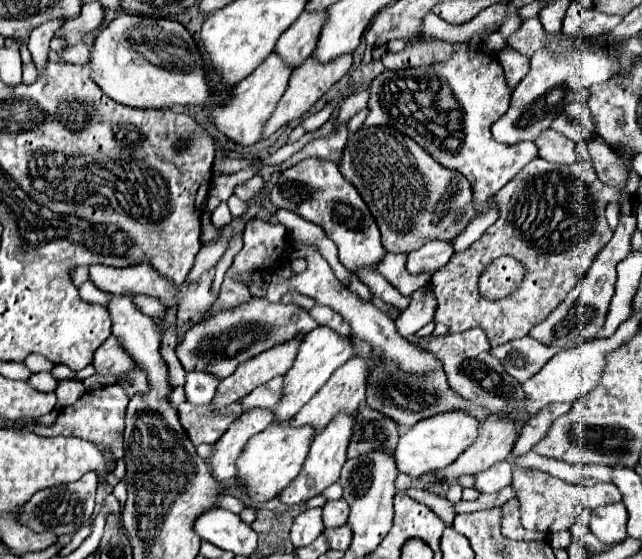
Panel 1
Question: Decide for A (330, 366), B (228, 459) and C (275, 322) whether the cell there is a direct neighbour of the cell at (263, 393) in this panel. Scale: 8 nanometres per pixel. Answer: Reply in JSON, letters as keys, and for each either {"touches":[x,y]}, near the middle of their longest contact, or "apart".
{"A":{"touches":[280,393]},"B":{"touches":[256,408]},"C":"apart"}

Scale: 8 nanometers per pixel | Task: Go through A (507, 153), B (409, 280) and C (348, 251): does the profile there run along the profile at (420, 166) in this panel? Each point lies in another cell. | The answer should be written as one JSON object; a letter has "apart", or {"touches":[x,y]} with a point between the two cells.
{"A":{"touches":[432,157]},"B":{"touches":[397,252]},"C":{"touches":[365,204]}}

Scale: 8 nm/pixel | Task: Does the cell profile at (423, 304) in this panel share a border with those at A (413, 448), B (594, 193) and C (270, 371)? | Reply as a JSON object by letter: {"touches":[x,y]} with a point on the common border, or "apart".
{"A":"apart","B":{"touches":[435,299]},"C":"apart"}

